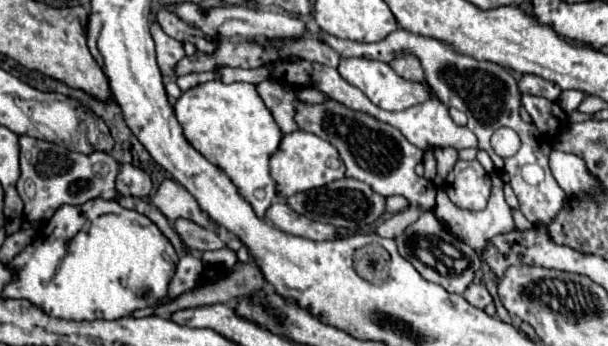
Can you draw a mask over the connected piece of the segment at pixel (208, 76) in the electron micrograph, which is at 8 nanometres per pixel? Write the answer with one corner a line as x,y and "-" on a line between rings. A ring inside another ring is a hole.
210,71
210,73
188,73
188,75
180,75
176,79
176,83
178,83
178,87
182,91
188,91
188,89
194,89
194,87
206,83
206,81
214,81
214,79
218,79
216,71

